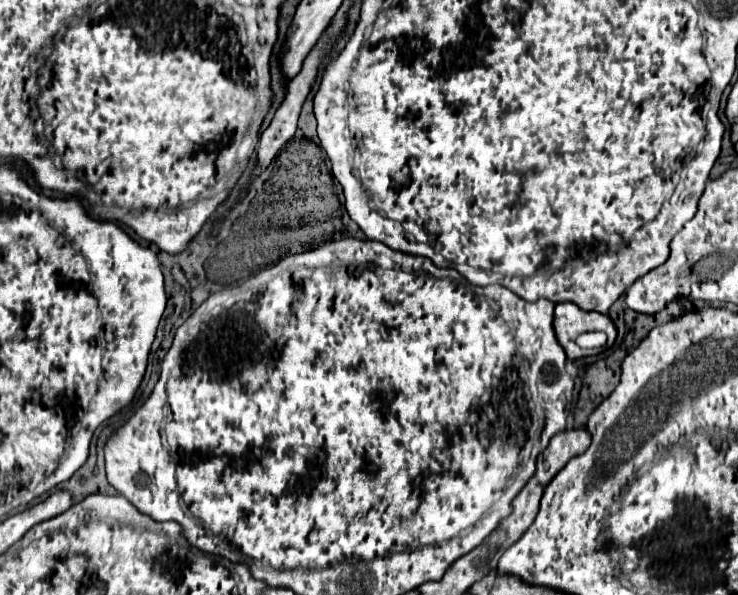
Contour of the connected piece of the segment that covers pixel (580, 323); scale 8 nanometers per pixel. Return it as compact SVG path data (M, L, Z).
M556 304L554 332L570 360L584 358L584 352L586 352L576 344L576 336L582 332L594 332L594 330L600 330L608 336L606 346L614 344L616 328L608 316L600 316L600 312L580 312L580 308L576 308L574 304Z

